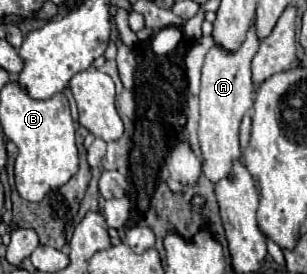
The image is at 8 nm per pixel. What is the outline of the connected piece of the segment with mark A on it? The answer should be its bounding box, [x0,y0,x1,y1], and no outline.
[199,23,261,183]

